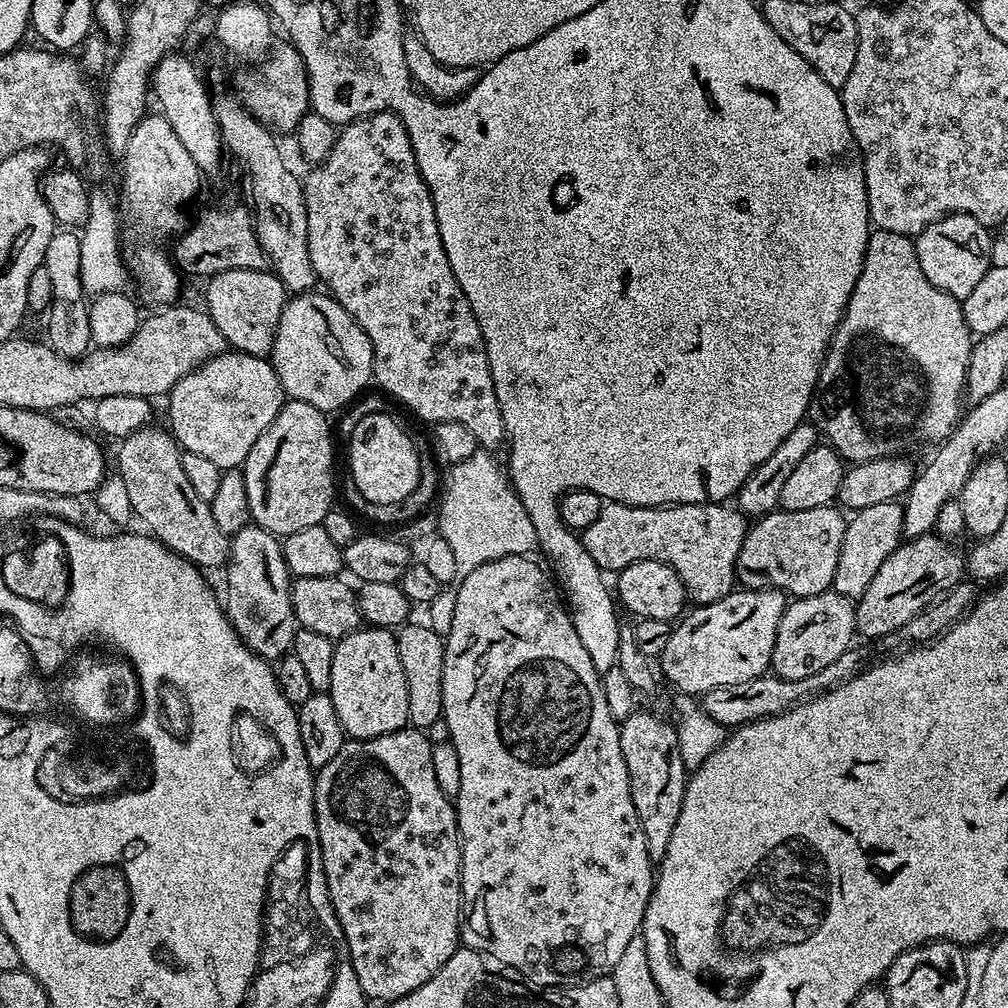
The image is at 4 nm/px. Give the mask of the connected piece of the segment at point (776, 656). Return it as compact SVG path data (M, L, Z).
M828 589L822 594L797 597L784 609L771 656L771 671L784 680L812 677L853 645L856 636L855 601Z

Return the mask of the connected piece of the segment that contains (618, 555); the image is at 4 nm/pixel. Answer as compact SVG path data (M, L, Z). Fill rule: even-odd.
M608 502L598 519L582 534L582 539L597 569L604 571L605 568L609 574L643 560L670 566L678 574L687 599L699 606L718 602L718 598L733 591L737 583L738 554L749 527L749 517L723 503L647 508Z

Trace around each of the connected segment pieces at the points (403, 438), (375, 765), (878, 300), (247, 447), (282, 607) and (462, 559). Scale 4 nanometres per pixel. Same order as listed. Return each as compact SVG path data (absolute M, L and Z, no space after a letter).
M368 412L352 428L348 436L348 468L352 471L352 485L360 493L361 501L370 504L389 504L402 502L420 477L420 455L416 452L416 440L408 437L408 432L392 416L384 412Z
M405 726L391 732L390 734L382 734L378 738L370 738L369 740L345 739L342 750L338 750L338 754L334 754L334 758L330 758L330 762L326 762L326 766L322 766L315 773L316 789L314 790L314 802L316 803L316 825L318 826L318 842L322 850L322 866L326 874L326 886L330 894L330 902L334 906L334 914L340 923L340 932L344 936L344 945L348 948L348 953L352 959L354 966L354 974L358 978L358 986L362 986L365 997L369 1001L385 1000L391 1002L393 1000L401 1000L406 994L410 994L414 990L418 990L418 986L422 986L422 982L430 982L430 978L434 978L434 974L438 974L438 970L444 965L448 959L456 953L457 948L461 947L460 939L460 922L462 919L462 901L460 898L460 831L456 829L456 810L453 801L446 794L442 794L442 790L438 787L438 782L434 775L434 758L432 757L431 739L427 740L425 733L419 728Z
M873 231L854 294L850 294L844 317L824 355L816 392L808 403L807 419L836 449L841 460L852 464L899 453L903 444L939 445L962 419L960 399L963 401L966 396L973 345L961 301L935 288L922 274L913 237Z
M226 350L172 387L166 397L167 427L183 451L207 458L222 470L240 468L285 402L282 382L265 357Z
M249 524L233 533L231 537L225 574L228 580L226 584L228 594L226 598L224 597L224 609L232 628L253 653L269 662L278 660L291 649L292 639L296 633L292 610L292 575L284 558L283 545L264 528Z
M477 450L465 461L451 465L438 496L440 540L448 547L460 574L507 556L528 556L537 551L534 525L520 504L509 477L496 465L491 451Z

